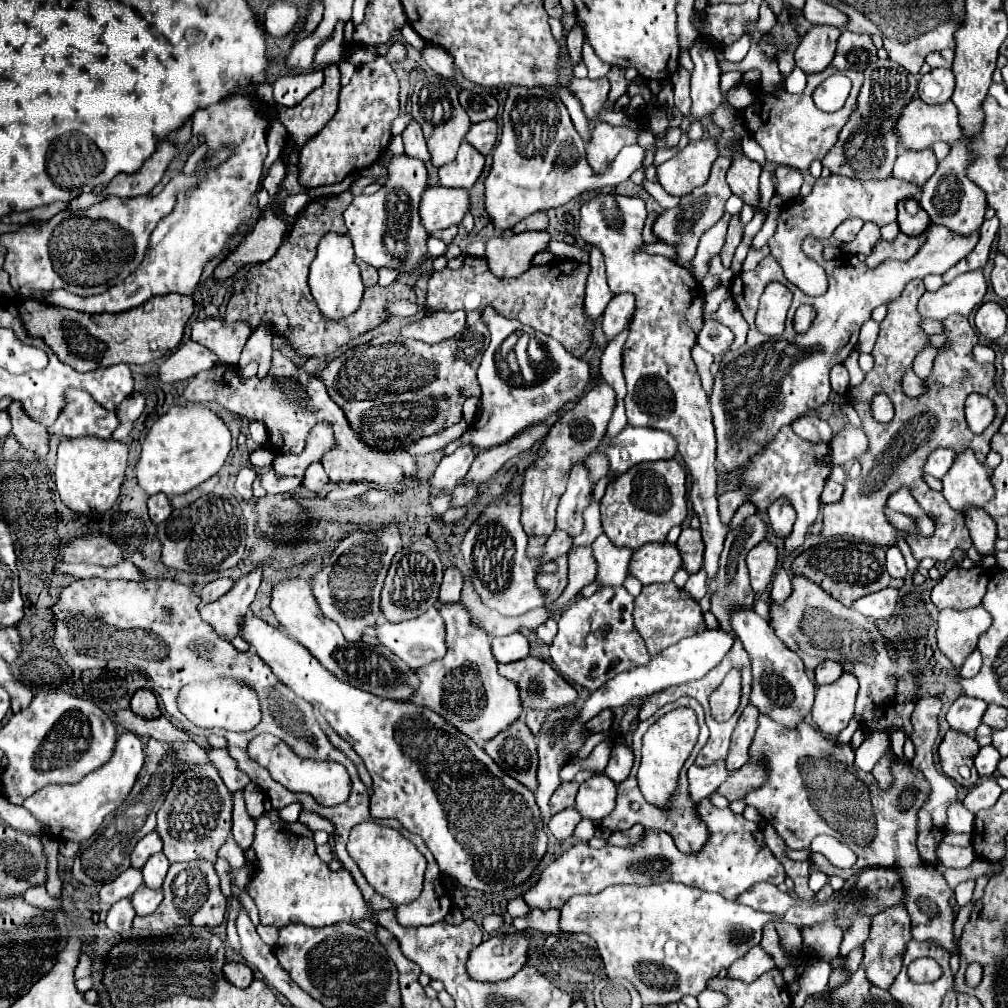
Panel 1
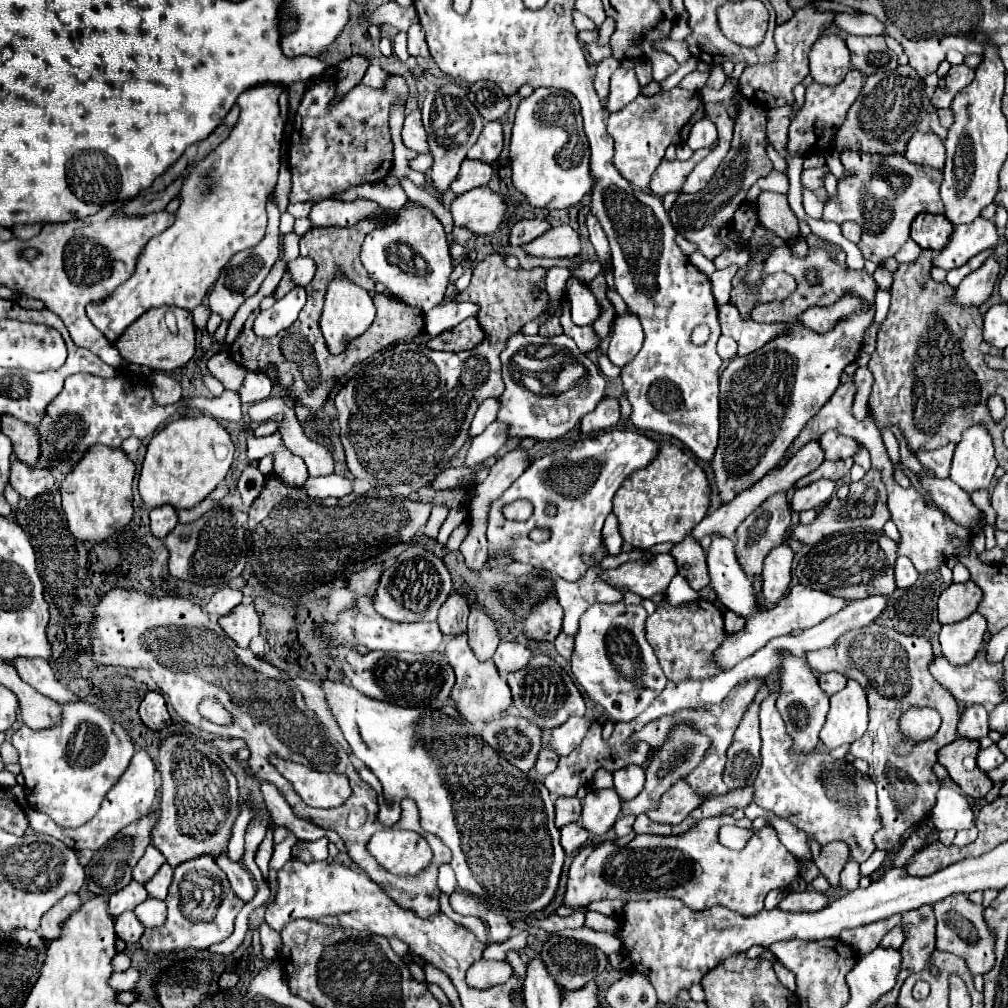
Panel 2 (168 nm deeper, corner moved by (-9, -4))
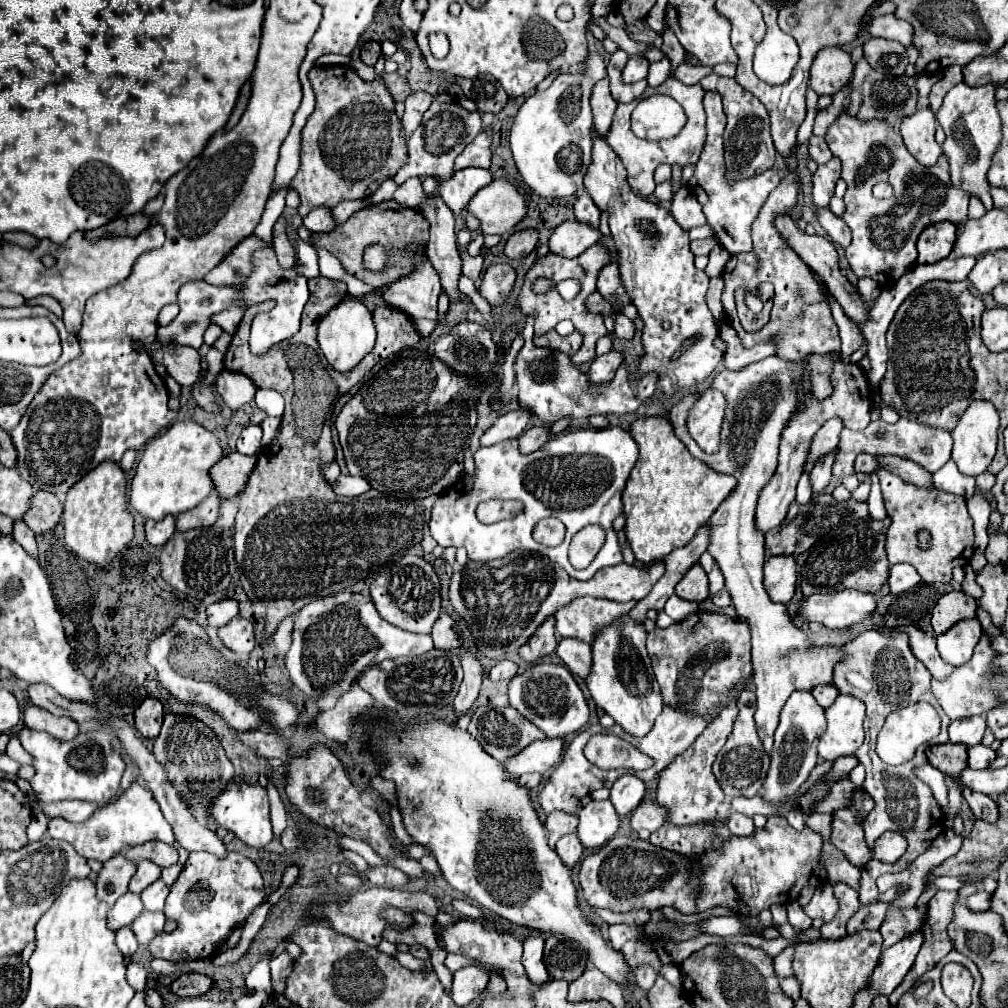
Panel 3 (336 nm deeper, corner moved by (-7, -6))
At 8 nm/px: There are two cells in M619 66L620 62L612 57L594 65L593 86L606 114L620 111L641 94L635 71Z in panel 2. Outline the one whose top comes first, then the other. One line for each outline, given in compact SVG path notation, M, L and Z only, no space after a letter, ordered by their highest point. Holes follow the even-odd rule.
M612 57L602 59L597 65L594 65L593 86L603 105L609 93L612 74L614 74L616 69L619 69L619 66L620 62Z
M625 68L616 69L612 74L609 93L603 106L606 114L615 113L628 106L639 94L641 87L635 71Z

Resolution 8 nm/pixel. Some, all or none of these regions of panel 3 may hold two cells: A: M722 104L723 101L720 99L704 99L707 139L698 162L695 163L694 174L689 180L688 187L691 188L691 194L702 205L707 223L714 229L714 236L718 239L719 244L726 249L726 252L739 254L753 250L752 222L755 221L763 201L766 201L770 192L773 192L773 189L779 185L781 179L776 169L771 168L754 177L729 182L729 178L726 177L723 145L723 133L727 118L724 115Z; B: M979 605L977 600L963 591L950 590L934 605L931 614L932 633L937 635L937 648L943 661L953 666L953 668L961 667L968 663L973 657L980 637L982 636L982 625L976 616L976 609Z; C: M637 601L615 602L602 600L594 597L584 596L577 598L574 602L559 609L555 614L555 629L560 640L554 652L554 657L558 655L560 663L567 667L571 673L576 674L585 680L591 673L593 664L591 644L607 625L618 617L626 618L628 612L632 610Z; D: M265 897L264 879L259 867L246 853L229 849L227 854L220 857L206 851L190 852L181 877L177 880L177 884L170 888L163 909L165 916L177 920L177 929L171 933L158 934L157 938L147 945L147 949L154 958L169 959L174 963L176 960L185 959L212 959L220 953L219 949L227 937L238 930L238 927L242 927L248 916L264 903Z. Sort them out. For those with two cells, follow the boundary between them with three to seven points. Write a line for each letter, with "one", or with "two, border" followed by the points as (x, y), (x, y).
A: one
B: two, border (976, 617), (973, 616), (968, 619), (959, 620), (947, 631), (937, 636)
C: two, border (560, 639), (562, 637), (574, 637), (590, 644)
D: one

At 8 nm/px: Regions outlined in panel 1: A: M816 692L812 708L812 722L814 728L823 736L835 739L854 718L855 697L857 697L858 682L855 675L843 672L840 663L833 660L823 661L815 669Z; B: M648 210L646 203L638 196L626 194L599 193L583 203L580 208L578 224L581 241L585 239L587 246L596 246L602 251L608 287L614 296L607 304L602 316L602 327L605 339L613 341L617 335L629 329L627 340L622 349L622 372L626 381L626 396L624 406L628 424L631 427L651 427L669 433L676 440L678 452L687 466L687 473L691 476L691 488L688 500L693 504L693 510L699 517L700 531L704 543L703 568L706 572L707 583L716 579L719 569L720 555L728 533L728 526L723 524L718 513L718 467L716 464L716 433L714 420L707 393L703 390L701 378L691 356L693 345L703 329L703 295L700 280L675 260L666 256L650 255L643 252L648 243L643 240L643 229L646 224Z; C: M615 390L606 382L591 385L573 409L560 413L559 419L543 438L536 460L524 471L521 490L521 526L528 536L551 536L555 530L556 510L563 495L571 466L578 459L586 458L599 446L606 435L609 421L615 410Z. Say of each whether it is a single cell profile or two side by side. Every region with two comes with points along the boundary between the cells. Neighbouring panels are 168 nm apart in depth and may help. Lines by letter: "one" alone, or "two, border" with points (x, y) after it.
A: two, border (844, 672), (837, 680), (816, 686)
B: two, border (614, 295), (627, 292), (634, 297), (634, 311), (628, 327)
C: one

